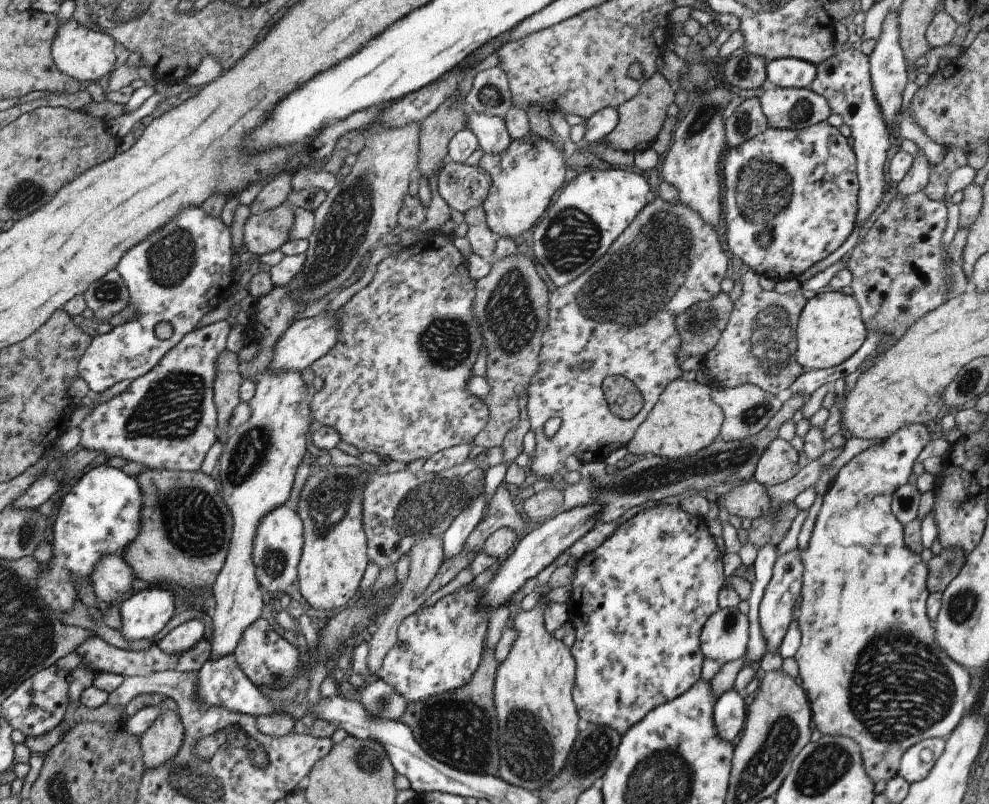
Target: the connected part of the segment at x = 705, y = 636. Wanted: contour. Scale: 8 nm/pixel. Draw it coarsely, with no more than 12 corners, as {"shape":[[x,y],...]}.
{"shape":[[717,609],[701,627],[703,658],[721,665],[745,654],[747,617]]}

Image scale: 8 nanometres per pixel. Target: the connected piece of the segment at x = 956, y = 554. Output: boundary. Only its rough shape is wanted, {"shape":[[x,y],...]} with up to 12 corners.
{"shape":[[942,548],[926,562],[926,589],[942,592],[964,563],[959,549]]}

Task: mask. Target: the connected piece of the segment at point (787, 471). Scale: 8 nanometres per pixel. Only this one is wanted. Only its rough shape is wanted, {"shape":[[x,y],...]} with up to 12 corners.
{"shape":[[775,437],[757,459],[753,480],[765,488],[798,471],[789,441]]}

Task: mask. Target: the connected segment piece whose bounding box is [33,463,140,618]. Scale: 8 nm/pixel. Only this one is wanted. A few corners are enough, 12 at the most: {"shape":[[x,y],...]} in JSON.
{"shape":[[93,466],[63,496],[47,574],[33,588],[55,618],[73,580],[120,554],[140,525],[140,488]]}

